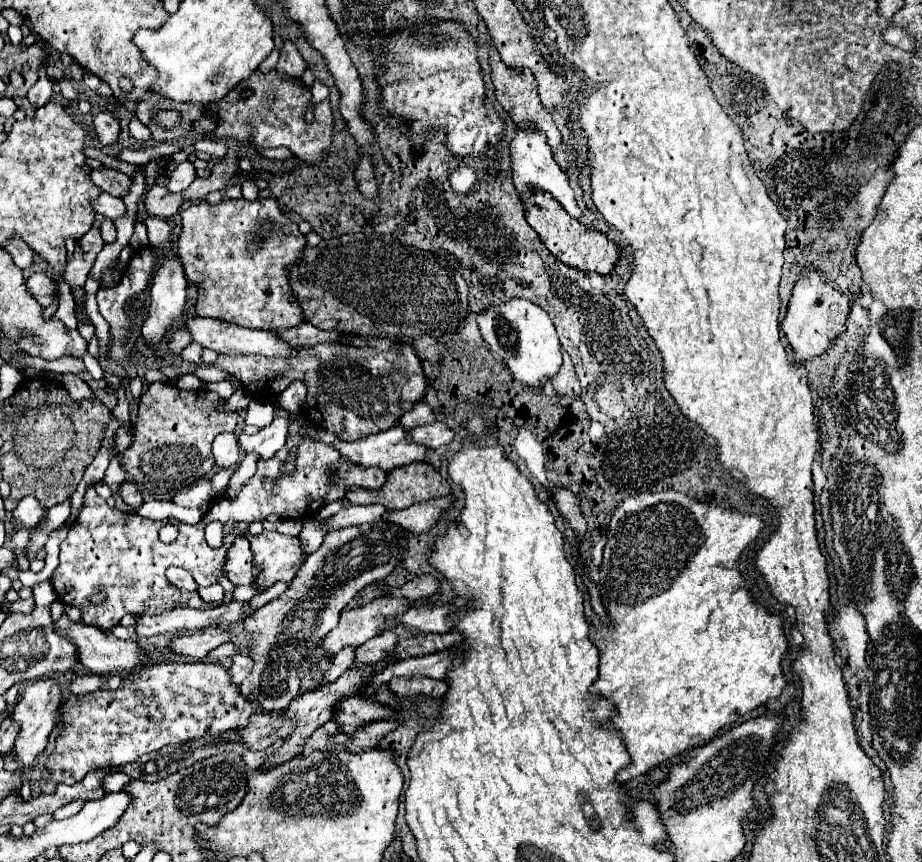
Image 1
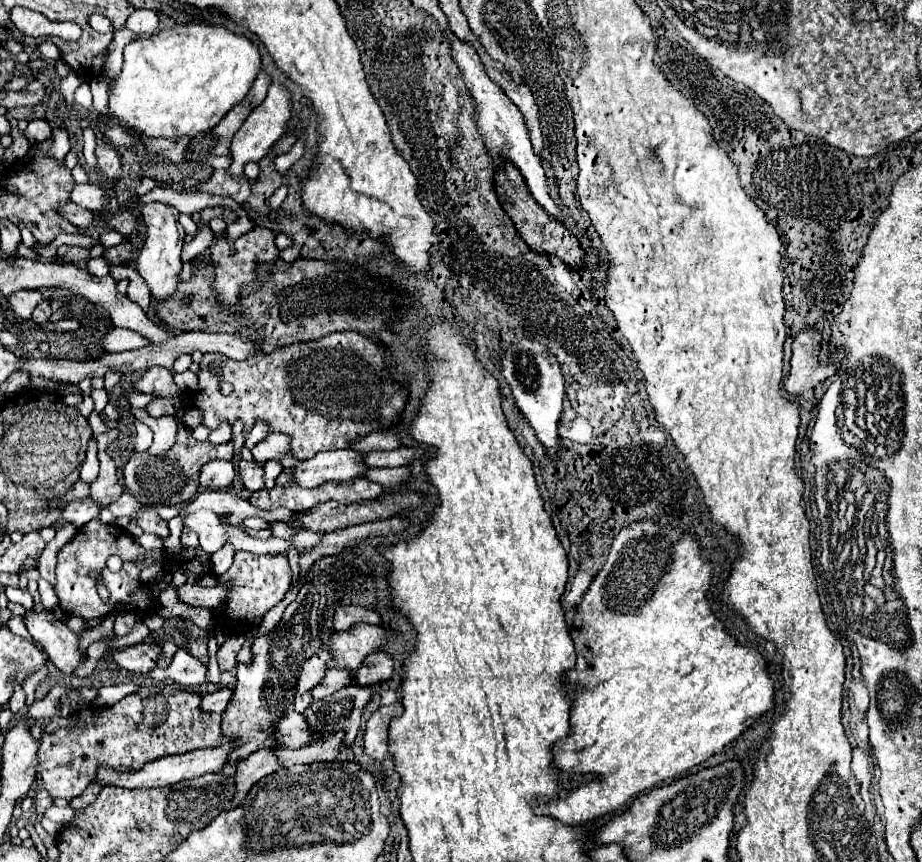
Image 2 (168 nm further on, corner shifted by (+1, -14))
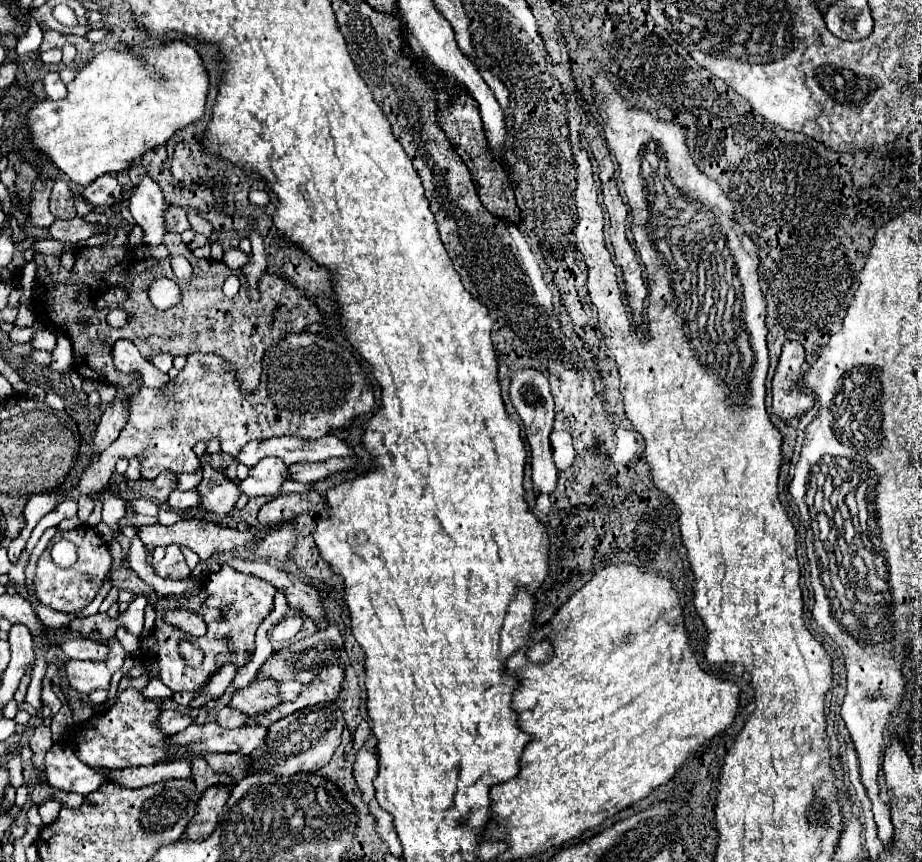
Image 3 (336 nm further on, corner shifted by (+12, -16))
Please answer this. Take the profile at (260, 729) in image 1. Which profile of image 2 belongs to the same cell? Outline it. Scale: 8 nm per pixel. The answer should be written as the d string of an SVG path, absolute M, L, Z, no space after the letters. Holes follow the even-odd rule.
M224 742L212 750L194 750L190 754L180 754L180 756L166 756L158 758L154 762L148 762L140 770L130 770L130 772L116 772L110 768L98 768L96 780L106 784L106 786L122 786L122 788L158 788L158 786L170 786L182 780L190 778L200 778L208 772L220 772L228 764L228 754L236 748L236 742Z

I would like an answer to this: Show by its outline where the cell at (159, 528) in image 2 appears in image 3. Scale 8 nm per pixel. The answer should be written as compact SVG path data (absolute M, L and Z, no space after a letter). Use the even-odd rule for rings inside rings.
M179 520L173 526L141 526L139 528L139 538L143 540L143 544L153 544L153 546L169 546L169 544L179 544L179 546L187 546L193 552L199 554L201 562L205 562L211 554L215 552L235 552L247 544L251 544L257 536L247 530L247 532L239 532L237 528L225 528L225 526L215 526L203 520Z

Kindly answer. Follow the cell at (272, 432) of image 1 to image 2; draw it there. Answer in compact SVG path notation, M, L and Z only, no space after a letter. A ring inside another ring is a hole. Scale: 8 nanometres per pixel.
M240 458L238 462L238 476L242 480L242 486L248 488L250 492L256 492L260 488L264 488L264 468L252 458Z

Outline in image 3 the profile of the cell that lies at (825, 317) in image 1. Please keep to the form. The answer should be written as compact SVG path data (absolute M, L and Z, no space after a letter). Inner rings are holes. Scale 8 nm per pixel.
M787 342L783 346L783 354L779 358L779 366L775 370L773 390L771 390L773 412L785 422L791 418L801 418L815 402L801 388L797 388L803 362L805 362L803 346L797 342Z

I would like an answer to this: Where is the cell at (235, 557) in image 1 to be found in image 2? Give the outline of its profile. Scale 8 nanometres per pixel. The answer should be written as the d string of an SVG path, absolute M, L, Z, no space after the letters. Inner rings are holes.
M218 578L218 582L214 586L200 586L200 584L184 584L178 588L178 598L190 606L204 606L210 610L220 608L220 604L226 602L228 594L230 594L230 584L222 582L222 578Z

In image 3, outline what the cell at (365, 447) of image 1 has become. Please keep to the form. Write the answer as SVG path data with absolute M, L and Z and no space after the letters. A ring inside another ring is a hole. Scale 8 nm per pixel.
M265 458L253 466L245 480L239 482L243 496L277 496L287 474L287 466L279 458Z

